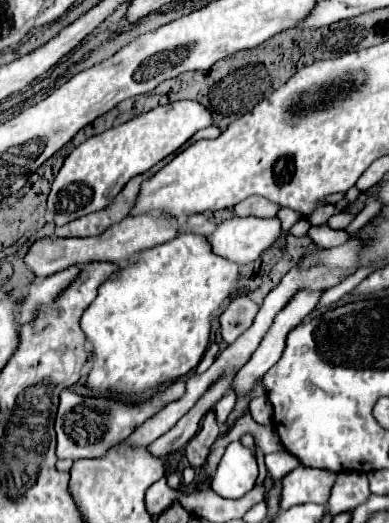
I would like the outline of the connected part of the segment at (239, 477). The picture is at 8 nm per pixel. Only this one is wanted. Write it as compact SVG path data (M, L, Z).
M239 440L231 442L217 466L211 488L223 498L241 498L255 486L255 480L257 460L253 450L243 446Z

